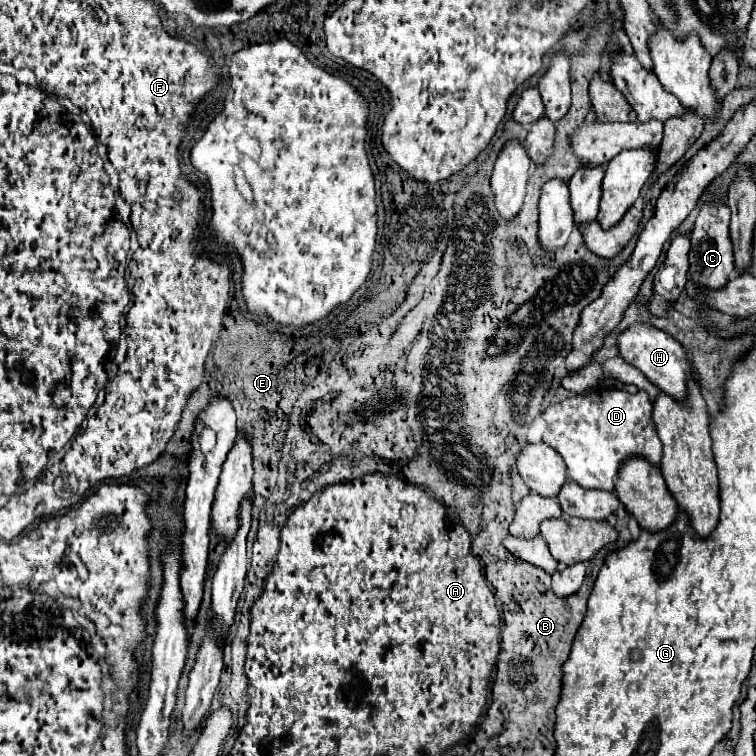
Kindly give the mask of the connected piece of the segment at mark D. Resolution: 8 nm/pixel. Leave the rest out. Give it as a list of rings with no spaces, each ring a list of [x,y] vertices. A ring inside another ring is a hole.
[[[599,387],[547,407],[543,411],[547,423],[543,441],[561,453],[567,465],[567,479],[585,489],[613,491],[619,467],[627,457],[643,455],[657,467],[661,463],[661,441],[651,421],[651,409],[653,405],[647,391],[631,395],[613,387]]]

